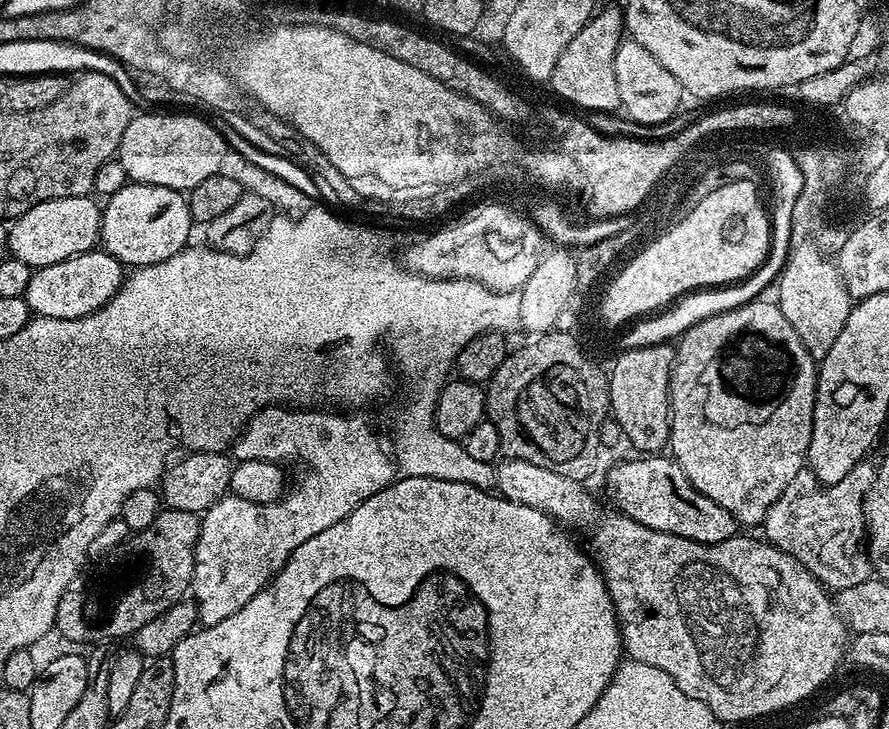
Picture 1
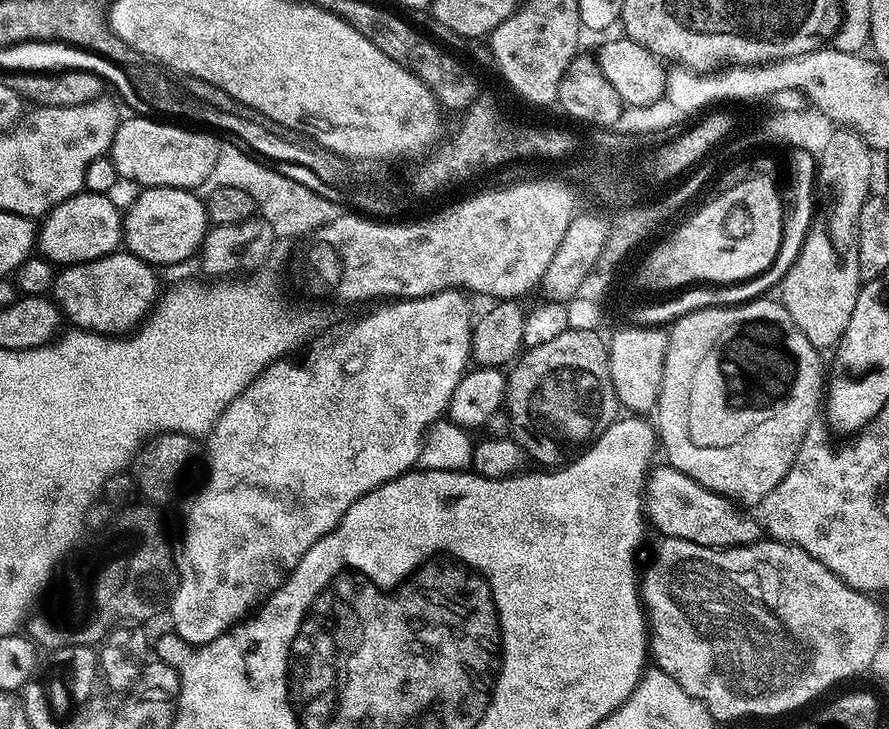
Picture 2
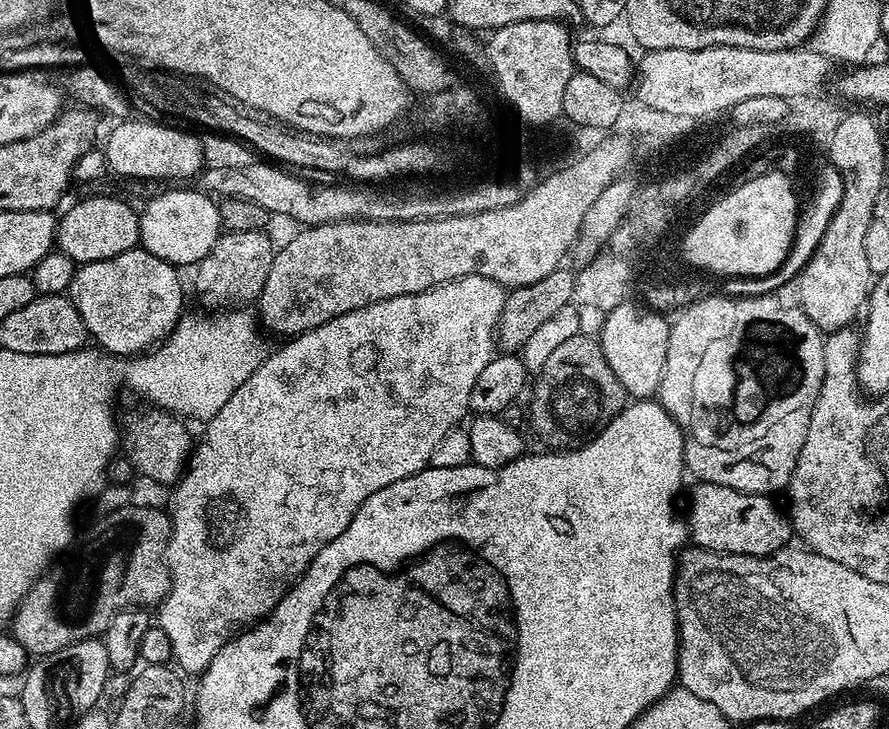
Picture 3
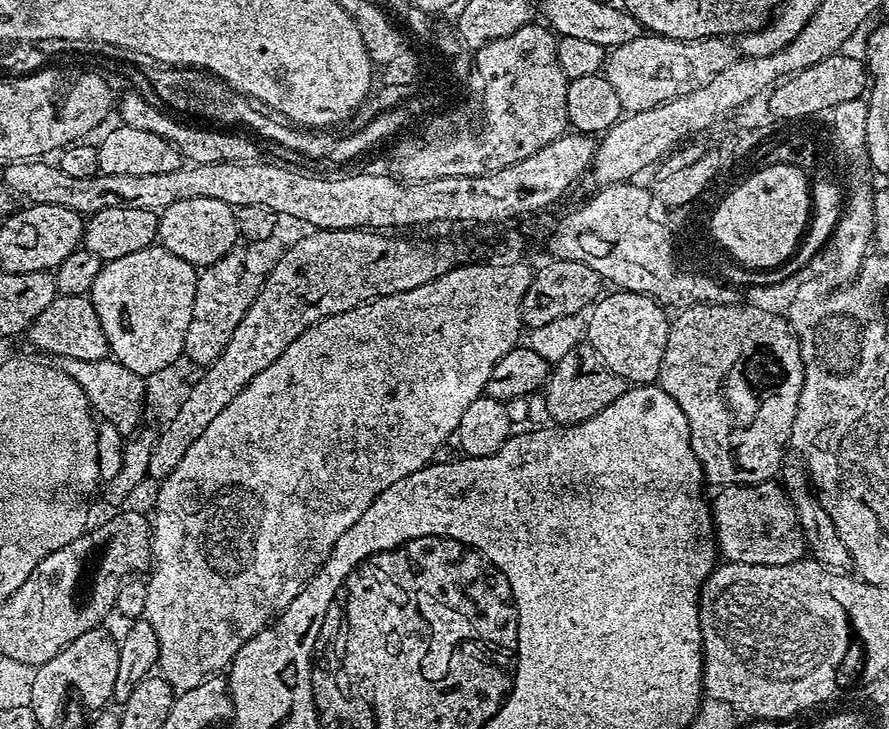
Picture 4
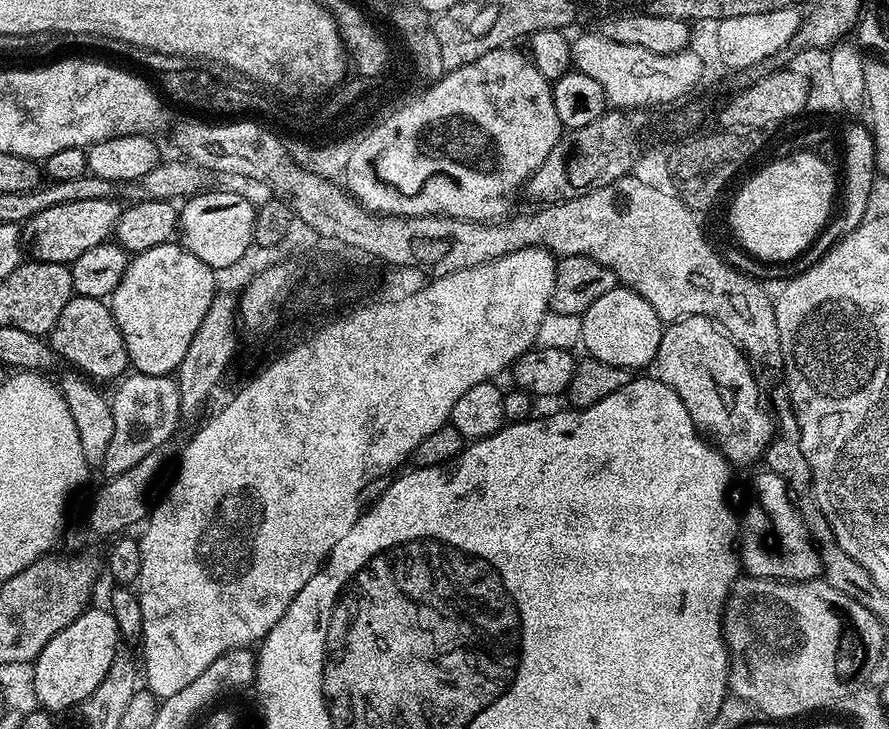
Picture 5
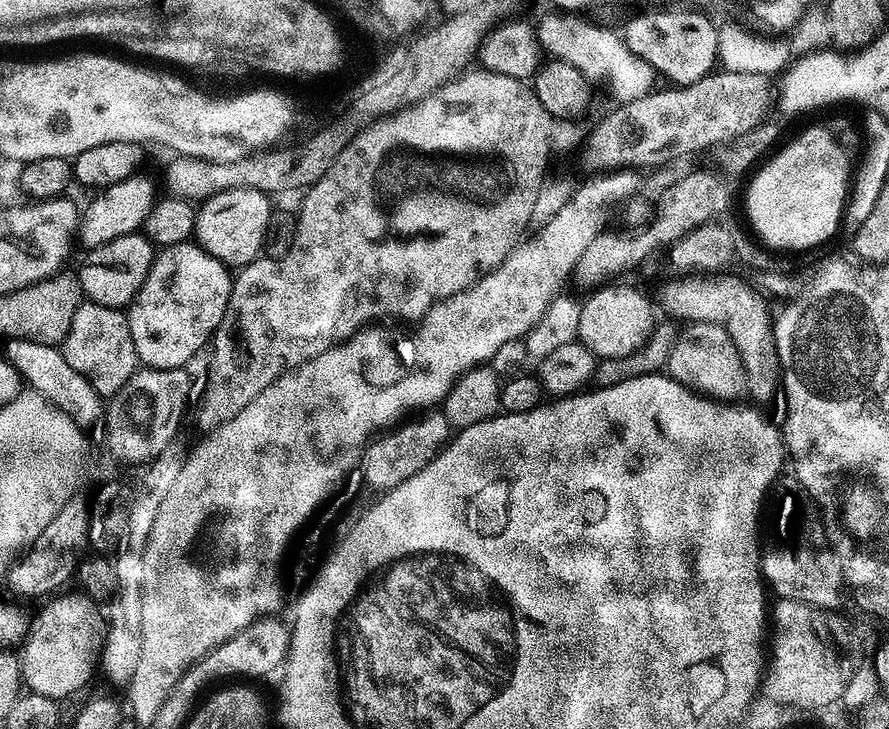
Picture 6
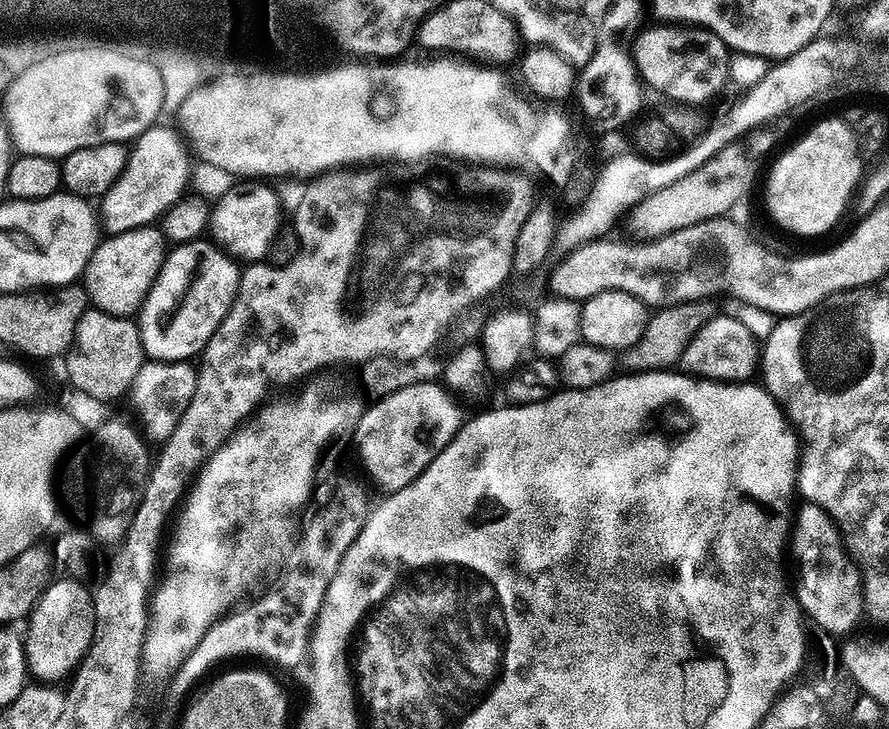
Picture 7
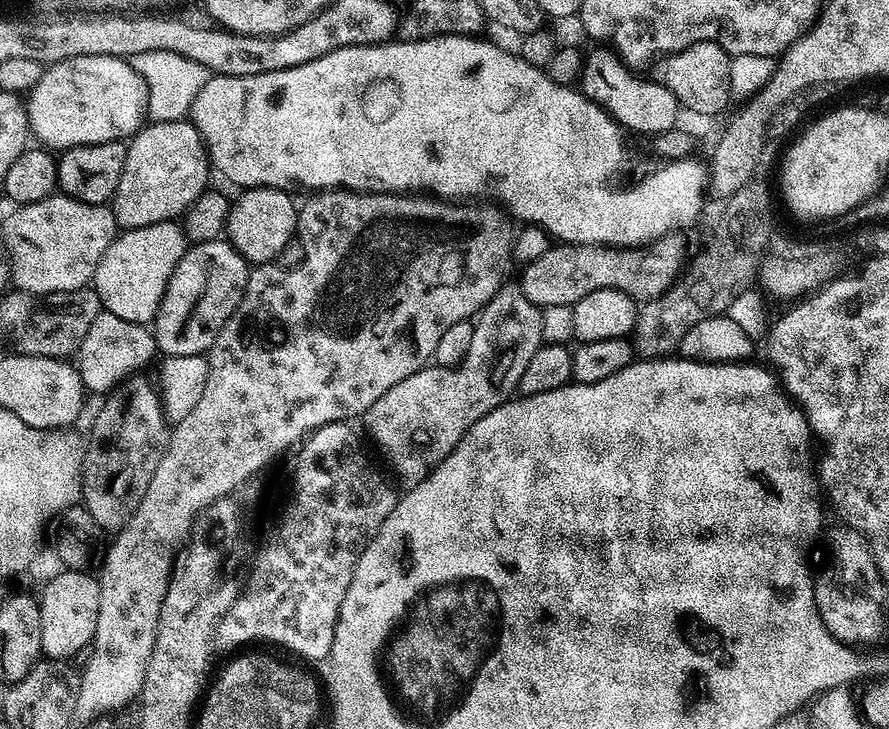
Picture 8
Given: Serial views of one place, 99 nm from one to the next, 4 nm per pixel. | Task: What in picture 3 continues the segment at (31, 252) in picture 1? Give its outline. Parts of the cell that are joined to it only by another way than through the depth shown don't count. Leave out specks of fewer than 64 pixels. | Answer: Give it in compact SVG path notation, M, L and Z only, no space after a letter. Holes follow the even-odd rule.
M88 196L80 200L68 213L59 217L56 226L55 247L76 261L77 265L114 258L126 250L137 247L140 242L140 217L116 196Z

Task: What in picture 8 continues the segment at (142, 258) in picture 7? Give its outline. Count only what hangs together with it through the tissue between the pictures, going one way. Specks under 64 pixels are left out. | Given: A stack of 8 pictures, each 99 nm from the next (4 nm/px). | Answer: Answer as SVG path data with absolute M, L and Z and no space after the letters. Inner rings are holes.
M176 220L121 231L110 242L106 254L102 254L96 273L92 275L91 287L98 294L101 309L126 318L126 322L151 325L170 282L170 274L174 274L174 266L178 266L185 251L184 230Z

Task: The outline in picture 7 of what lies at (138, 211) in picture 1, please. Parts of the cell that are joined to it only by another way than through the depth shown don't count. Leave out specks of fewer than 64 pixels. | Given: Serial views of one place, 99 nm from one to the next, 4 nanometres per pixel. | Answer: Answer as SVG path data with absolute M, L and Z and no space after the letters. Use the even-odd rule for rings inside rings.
M240 182L237 186L229 186L221 197L214 200L208 214L208 232L211 239L223 248L229 256L240 262L260 262L268 255L268 247L274 242L276 233L282 227L280 221L280 200L272 188L267 188L264 182Z

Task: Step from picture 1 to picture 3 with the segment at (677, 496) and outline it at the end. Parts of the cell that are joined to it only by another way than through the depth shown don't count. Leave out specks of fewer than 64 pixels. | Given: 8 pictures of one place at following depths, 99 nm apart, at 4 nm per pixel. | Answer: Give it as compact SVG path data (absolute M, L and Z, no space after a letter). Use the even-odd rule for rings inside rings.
M703 482L695 486L688 504L688 516L686 512L686 523L695 547L708 552L733 552L739 556L772 556L793 539L788 517L781 509L780 512L776 509L771 495L739 492Z

